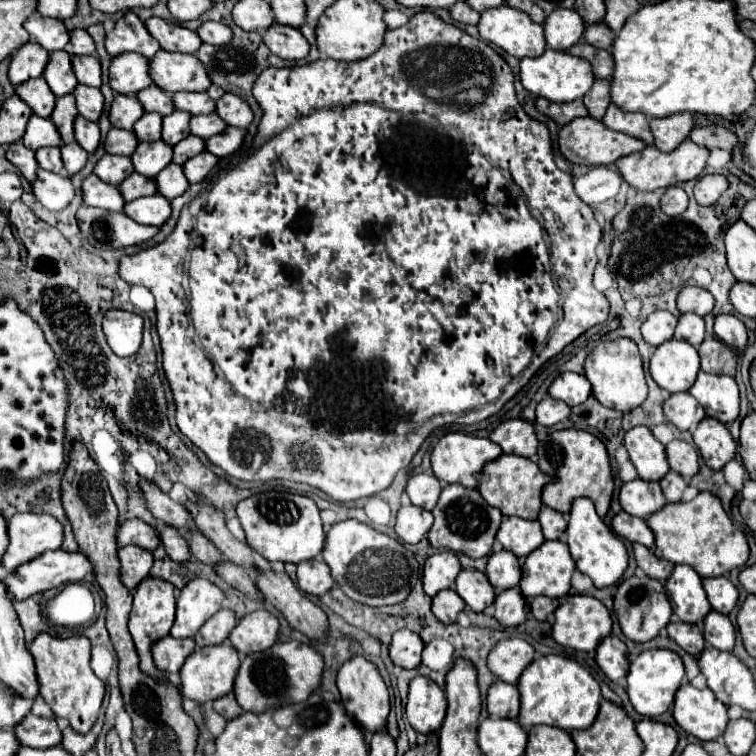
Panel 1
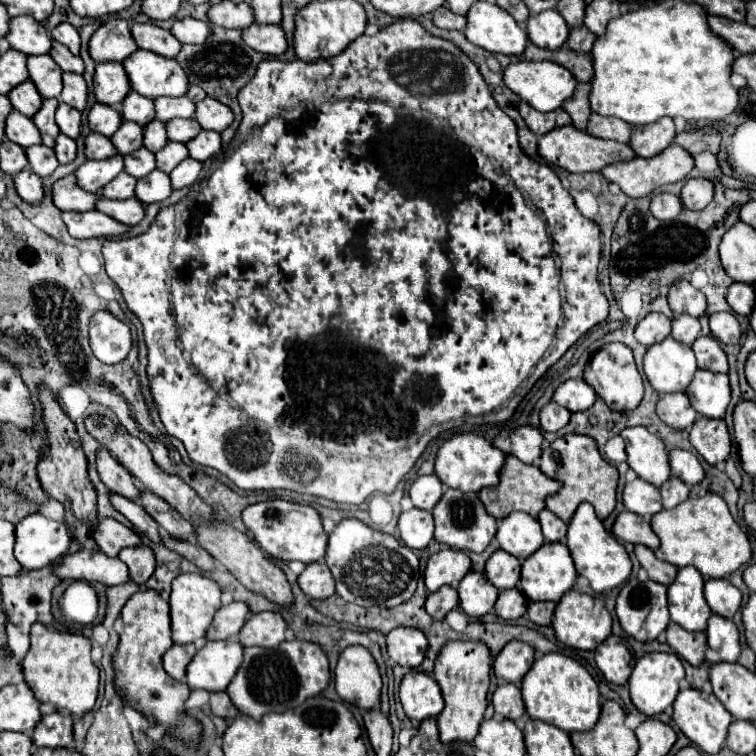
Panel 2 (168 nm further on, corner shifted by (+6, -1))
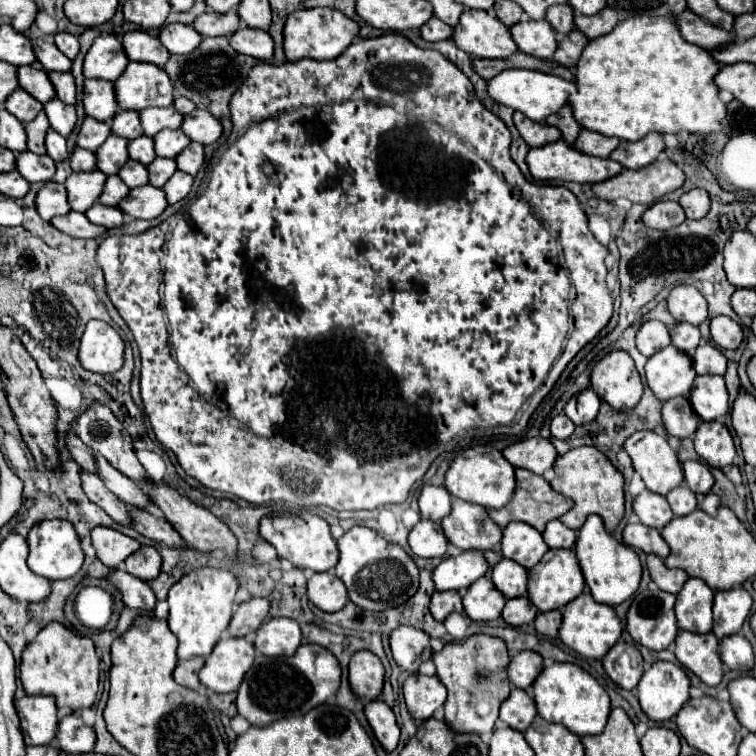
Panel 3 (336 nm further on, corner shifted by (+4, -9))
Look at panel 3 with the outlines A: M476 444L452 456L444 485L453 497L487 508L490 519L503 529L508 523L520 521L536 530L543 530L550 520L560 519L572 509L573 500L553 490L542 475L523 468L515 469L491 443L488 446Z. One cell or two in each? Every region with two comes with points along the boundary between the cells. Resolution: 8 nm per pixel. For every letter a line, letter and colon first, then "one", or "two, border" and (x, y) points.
A: two, border (515, 469), (515, 487), (511, 499), (502, 507), (487, 509)

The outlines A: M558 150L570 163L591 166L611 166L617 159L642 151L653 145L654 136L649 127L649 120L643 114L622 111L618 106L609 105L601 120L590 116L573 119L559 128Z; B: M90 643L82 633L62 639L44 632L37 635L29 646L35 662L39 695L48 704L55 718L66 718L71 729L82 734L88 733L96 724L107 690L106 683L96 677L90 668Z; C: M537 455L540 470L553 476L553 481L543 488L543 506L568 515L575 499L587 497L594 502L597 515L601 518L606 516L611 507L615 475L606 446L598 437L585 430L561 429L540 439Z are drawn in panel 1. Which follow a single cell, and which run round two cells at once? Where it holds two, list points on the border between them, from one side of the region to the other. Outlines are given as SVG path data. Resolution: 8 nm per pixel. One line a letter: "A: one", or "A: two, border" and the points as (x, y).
A: two, border (601, 120), (610, 129), (628, 134), (647, 145)
B: one
C: one

